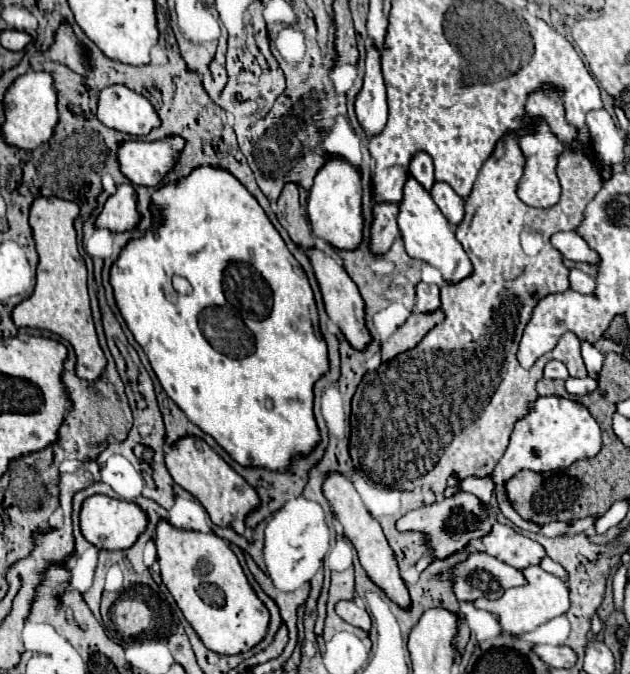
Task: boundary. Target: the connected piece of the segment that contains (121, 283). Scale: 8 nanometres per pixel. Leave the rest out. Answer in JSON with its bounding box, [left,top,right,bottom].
[111,167,329,471]

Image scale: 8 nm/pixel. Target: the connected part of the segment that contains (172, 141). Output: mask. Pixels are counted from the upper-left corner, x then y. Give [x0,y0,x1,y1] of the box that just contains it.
[119,135,185,185]

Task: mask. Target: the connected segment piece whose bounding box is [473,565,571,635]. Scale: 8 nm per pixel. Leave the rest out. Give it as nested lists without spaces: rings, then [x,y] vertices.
[[[527,567],[523,571],[523,575],[527,577],[527,585],[523,587],[513,587],[509,591],[505,591],[499,599],[489,601],[489,599],[477,599],[473,605],[477,609],[485,609],[485,611],[493,611],[499,615],[499,621],[503,625],[503,631],[511,633],[511,635],[523,635],[523,633],[531,633],[535,627],[539,627],[541,623],[547,623],[563,613],[567,613],[567,609],[571,607],[569,601],[569,585],[565,581],[561,581],[559,577],[543,571],[541,567]]]

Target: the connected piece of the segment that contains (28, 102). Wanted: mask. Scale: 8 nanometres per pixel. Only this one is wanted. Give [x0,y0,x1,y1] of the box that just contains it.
[3,71,59,149]

